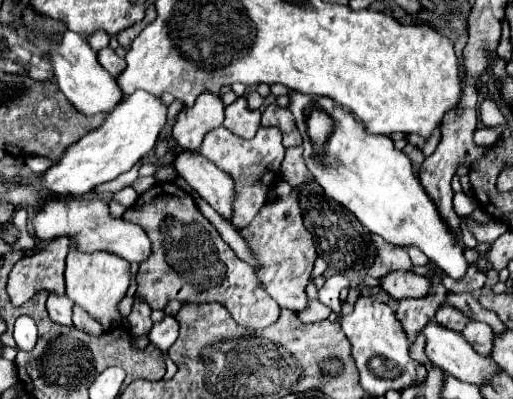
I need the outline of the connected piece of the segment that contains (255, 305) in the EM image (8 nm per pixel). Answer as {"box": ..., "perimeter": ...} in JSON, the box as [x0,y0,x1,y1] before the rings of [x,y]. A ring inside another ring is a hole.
{"box":[123,182,281,330],"perimeter":[[[157,182],[145,190],[137,202],[125,210],[123,220],[139,224],[153,244],[151,256],[139,264],[135,294],[153,310],[163,310],[169,300],[193,304],[219,302],[231,312],[233,320],[251,330],[265,328],[279,318],[281,308],[259,284],[255,268],[237,258],[213,224],[199,212],[193,198],[173,182]]]}

